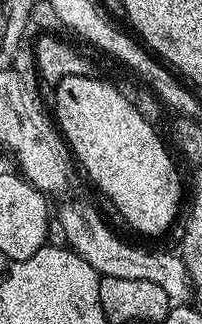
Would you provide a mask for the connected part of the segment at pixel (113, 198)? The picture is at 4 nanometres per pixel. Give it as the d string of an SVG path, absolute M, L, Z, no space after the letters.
M86 75L85 77L67 77L65 81L54 84L53 91L55 91L55 111L53 110L53 119L57 124L72 156L83 166L83 171L89 178L95 182L95 187L112 203L113 206L119 210L119 215L132 227L135 231L140 231L143 235L163 235L175 223L175 218L179 215L179 202L183 199L183 187L179 184L179 171L175 168L175 163L171 160L171 155L167 152L167 147L163 144L161 136L155 132L155 127L114 87L111 83L106 83L100 77L92 77Z

